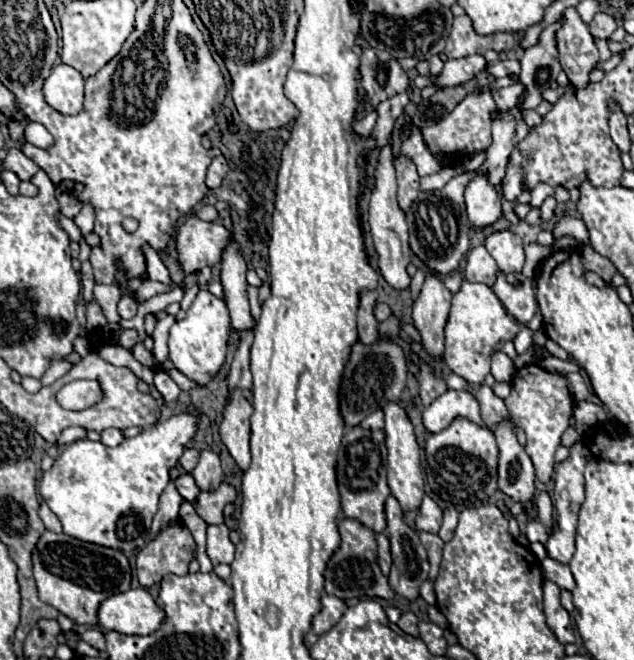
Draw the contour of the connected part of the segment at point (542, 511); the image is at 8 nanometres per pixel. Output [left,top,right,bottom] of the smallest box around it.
[535,492,553,530]

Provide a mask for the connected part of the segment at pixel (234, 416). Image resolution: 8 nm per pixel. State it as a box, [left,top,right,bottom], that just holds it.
[220,390,252,470]

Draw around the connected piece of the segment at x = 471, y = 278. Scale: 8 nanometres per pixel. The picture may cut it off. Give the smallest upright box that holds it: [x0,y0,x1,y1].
[464,246,498,286]

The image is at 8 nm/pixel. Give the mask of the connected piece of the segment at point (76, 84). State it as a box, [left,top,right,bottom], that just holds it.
[44,64,84,114]

